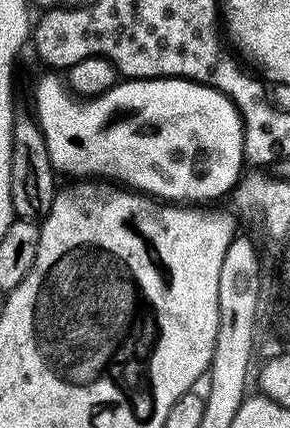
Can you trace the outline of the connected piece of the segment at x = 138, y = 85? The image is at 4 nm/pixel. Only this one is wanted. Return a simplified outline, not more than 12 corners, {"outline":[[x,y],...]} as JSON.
{"outline":[[186,78],[76,100],[32,114],[59,175],[170,204],[227,197],[242,116]]}

